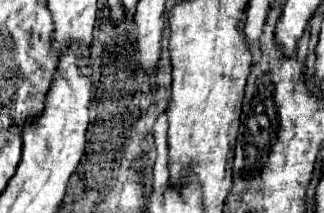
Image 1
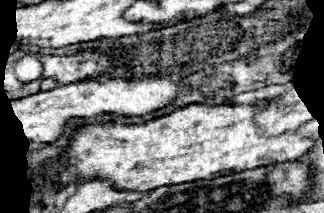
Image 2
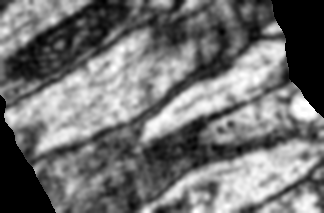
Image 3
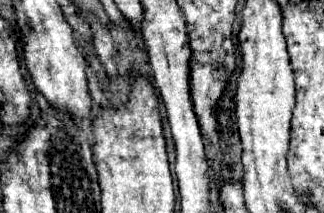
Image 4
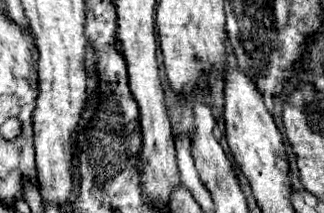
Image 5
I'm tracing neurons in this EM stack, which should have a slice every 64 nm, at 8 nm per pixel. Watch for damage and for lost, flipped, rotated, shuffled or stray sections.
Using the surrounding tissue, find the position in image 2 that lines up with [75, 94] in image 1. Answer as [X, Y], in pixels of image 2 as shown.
[143, 18]

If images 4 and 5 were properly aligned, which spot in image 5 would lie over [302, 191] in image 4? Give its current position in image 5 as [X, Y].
[23, 12]

